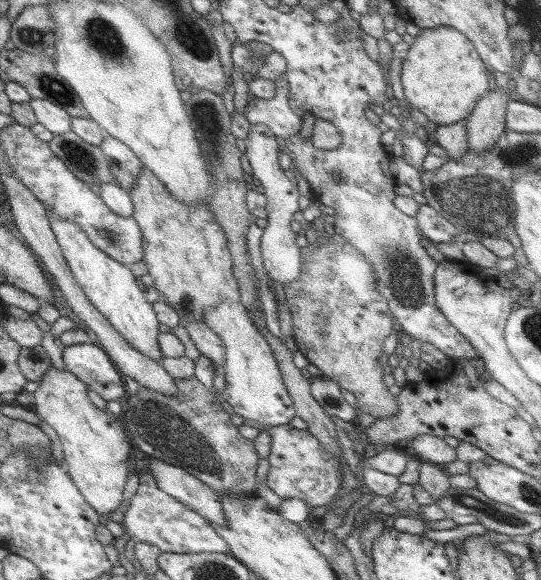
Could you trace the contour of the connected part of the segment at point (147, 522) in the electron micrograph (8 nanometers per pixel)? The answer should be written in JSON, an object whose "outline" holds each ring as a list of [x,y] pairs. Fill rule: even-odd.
{"outline":[[[150,470],[142,472],[141,485],[138,492],[131,498],[131,506],[125,515],[124,524],[136,542],[149,542],[159,546],[163,552],[176,552],[184,554],[202,554],[215,552],[228,554],[230,546],[219,535],[218,529],[208,522],[202,514],[187,508],[183,502],[168,496],[168,492],[160,488],[156,476]]]}

